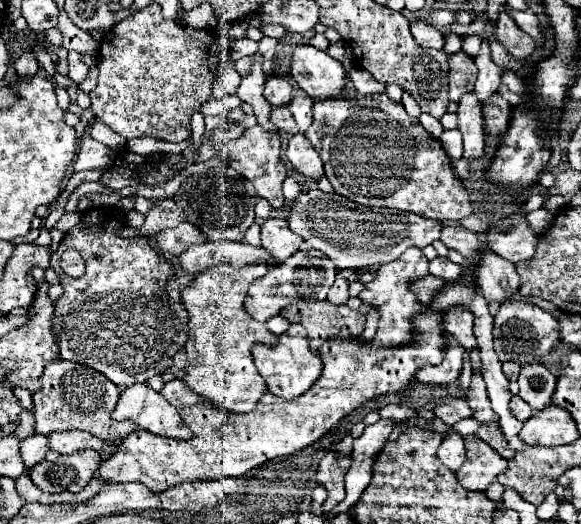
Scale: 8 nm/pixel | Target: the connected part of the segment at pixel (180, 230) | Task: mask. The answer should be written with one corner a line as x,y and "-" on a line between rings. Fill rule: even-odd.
180,223
172,229
162,229
154,235
154,241
158,245
158,251
164,255
180,255
184,249
188,249
194,243
204,243
206,237
200,233
198,227
190,223

